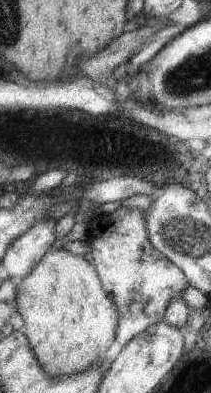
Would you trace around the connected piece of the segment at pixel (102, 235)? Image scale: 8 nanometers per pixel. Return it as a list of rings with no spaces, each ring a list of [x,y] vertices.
[[[119,207],[115,211],[111,213],[100,213],[95,215],[94,217],[99,216],[99,236],[95,236],[93,240],[91,240],[91,248],[93,255],[93,266],[96,268],[96,271],[100,273],[101,280],[104,281],[104,288],[108,289],[109,293],[112,293],[113,300],[116,301],[117,306],[121,309],[121,320],[119,322],[119,328],[117,328],[116,341],[119,346],[125,346],[127,343],[131,343],[133,339],[136,338],[137,335],[145,332],[145,330],[149,330],[157,323],[160,323],[165,314],[167,314],[167,310],[173,300],[177,300],[181,298],[181,294],[189,284],[187,283],[187,277],[184,275],[184,271],[176,264],[173,264],[173,261],[170,261],[168,257],[166,257],[161,251],[159,251],[151,241],[151,236],[148,228],[148,224],[146,221],[148,220],[148,216],[143,209],[140,208],[129,208],[129,207]]]

